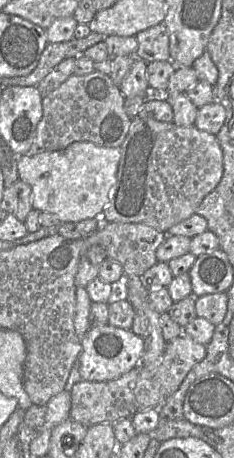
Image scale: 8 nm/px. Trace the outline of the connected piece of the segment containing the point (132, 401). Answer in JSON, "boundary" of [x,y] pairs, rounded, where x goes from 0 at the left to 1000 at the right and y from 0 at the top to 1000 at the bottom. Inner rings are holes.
{"boundary":[[[769,731],[709,749],[679,797],[585,797],[500,828],[440,834],[359,832],[325,836],[299,856],[299,913],[389,932],[415,926],[487,926],[521,915],[560,915],[585,902],[675,893],[765,847],[808,810],[880,777],[880,753]]]}

